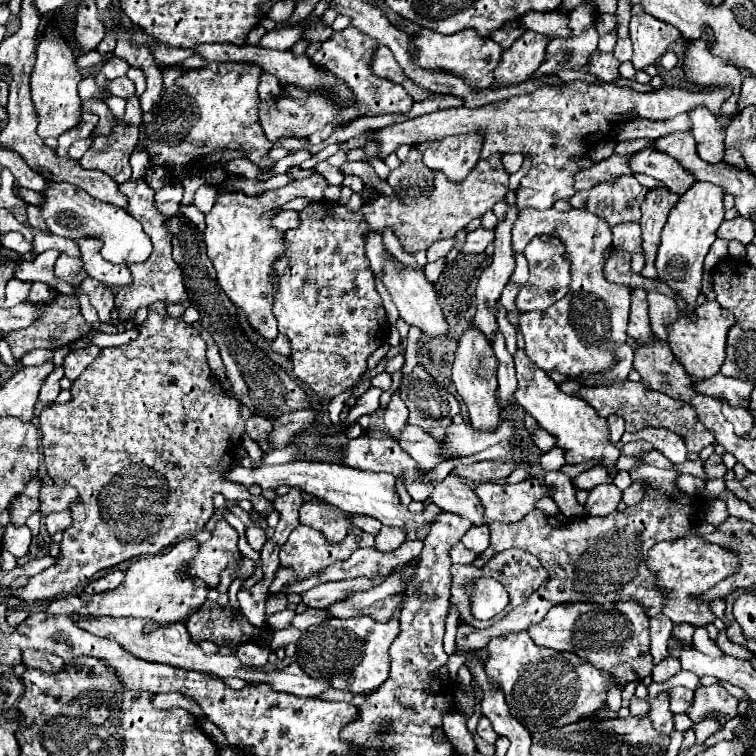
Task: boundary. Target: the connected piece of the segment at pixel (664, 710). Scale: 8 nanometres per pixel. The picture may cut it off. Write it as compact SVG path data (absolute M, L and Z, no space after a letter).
M660 692L654 700L650 698L650 710L648 710L648 716L654 724L654 728L664 734L664 736L670 736L672 730L674 730L674 724L672 724L672 712L668 708L668 692Z

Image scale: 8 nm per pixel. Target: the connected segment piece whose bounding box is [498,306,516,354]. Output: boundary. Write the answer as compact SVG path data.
M502 306L498 310L498 326L500 326L500 332L506 338L506 348L514 354L516 352L516 328L506 322L506 310Z

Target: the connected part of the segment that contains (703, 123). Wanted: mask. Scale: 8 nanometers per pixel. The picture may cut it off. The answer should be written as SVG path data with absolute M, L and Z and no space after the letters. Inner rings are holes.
M704 106L692 110L688 116L694 124L692 134L696 140L698 156L708 164L722 162L722 158L724 158L724 134L720 134L718 120L712 118L710 110Z

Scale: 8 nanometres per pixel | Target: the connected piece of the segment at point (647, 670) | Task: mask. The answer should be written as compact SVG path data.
M566 602L552 606L542 622L528 628L530 638L536 646L552 650L576 652L598 670L610 672L618 684L642 680L652 674L650 654L650 618L638 602L614 602L614 604L592 604L592 602Z

